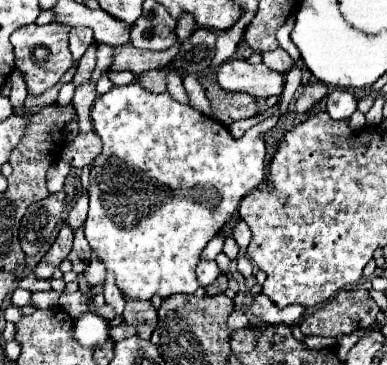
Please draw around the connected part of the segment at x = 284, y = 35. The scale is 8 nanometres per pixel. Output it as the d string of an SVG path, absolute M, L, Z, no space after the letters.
M290 20L290 22L286 22L286 24L284 24L284 26L278 30L278 34L276 34L276 36L278 36L278 42L280 42L280 46L282 46L284 50L288 50L288 52L290 52L290 56L292 56L294 60L298 60L298 58L300 58L300 52L298 52L298 48L294 46L294 42L290 40L292 24L294 24L292 20Z

